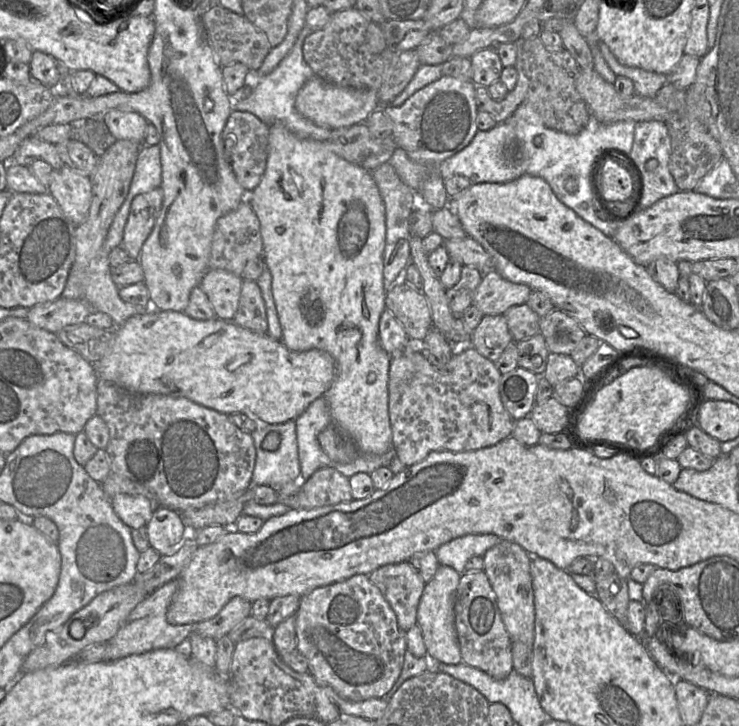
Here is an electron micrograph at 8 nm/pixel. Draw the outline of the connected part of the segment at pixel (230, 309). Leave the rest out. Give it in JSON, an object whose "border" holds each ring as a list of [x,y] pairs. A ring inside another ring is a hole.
{"border":[[[210,269],[199,283],[217,318],[232,321],[238,309],[243,278],[223,269]]]}

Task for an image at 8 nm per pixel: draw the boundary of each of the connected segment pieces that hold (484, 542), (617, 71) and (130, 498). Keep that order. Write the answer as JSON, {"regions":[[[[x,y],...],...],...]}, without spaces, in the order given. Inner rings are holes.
{"regions":[[[[468,534],[441,545],[435,552],[439,565],[449,566],[463,574],[467,561],[485,553],[503,539],[495,534]]],[[[601,41],[599,47],[612,72],[616,76],[625,76],[633,81],[635,95],[655,98],[660,89],[668,82],[668,75],[620,64],[607,45]]],[[[117,494],[111,499],[114,512],[131,529],[146,526],[155,510],[155,504],[144,496]]]]}

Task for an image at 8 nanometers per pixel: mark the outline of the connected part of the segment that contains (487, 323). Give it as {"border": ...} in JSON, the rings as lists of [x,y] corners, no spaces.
{"border":[[[484,315],[471,333],[470,345],[494,363],[512,341],[504,315]]]}

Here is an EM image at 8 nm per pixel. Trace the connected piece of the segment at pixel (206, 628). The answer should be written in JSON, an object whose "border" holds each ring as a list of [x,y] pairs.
{"border":[[[233,597],[213,618],[193,624],[193,633],[214,640],[227,635],[251,615],[252,603]]]}

